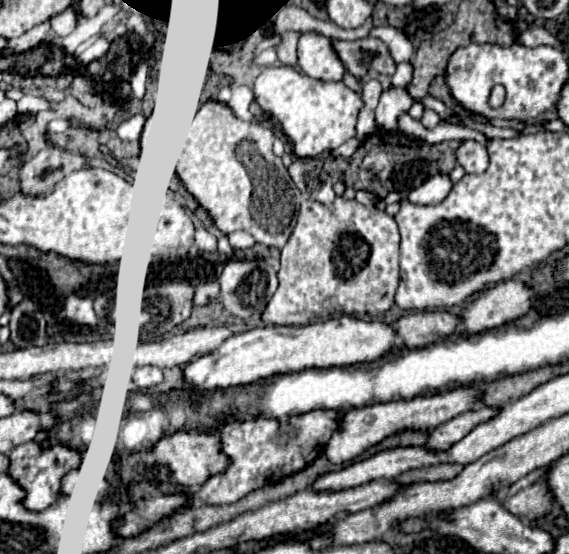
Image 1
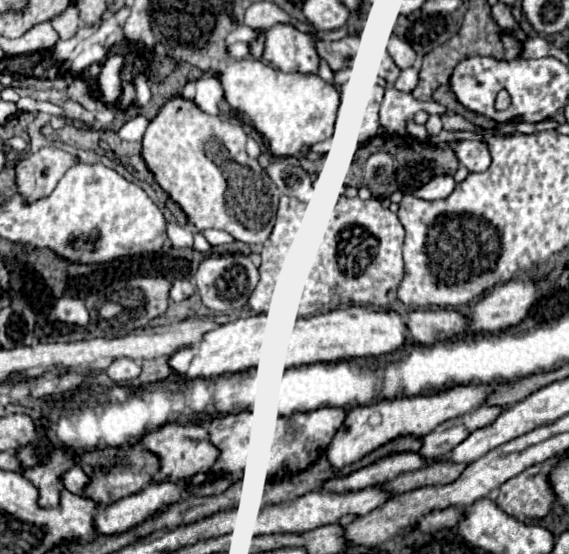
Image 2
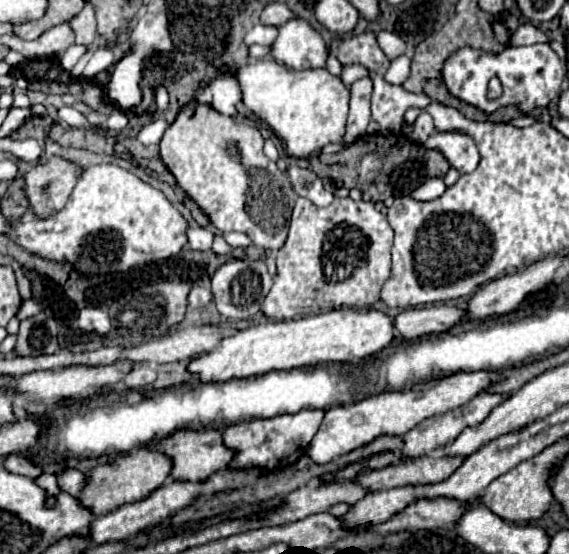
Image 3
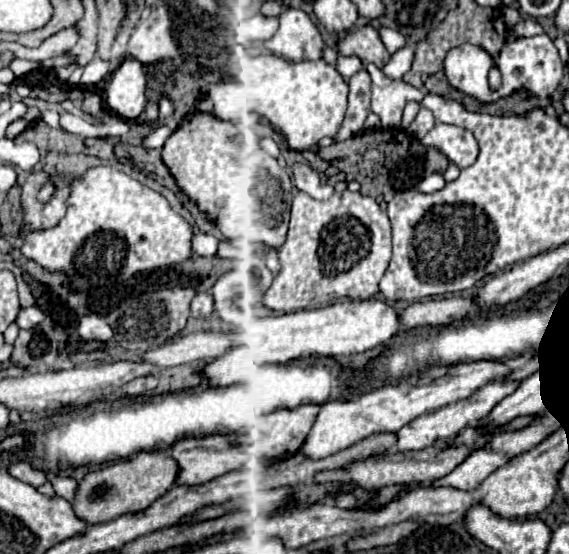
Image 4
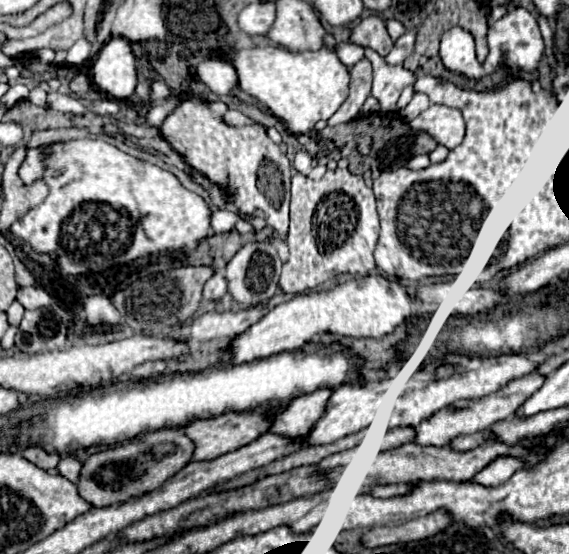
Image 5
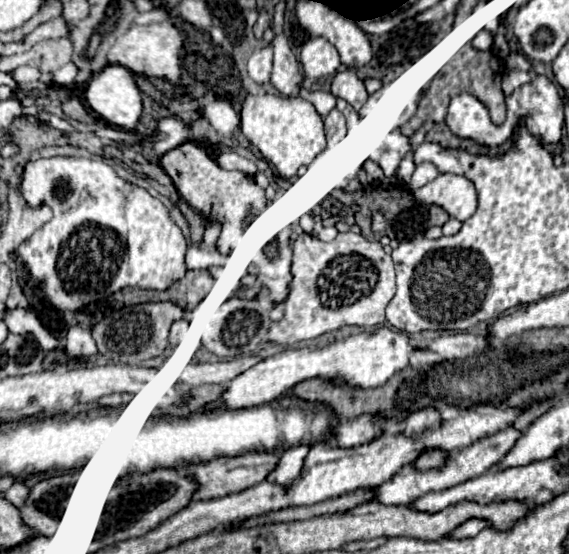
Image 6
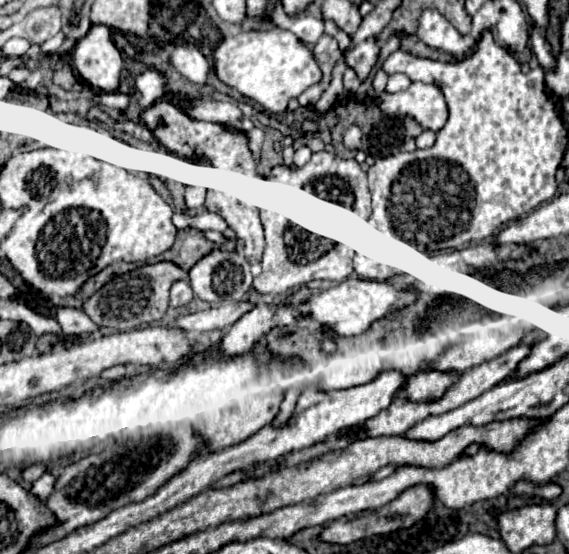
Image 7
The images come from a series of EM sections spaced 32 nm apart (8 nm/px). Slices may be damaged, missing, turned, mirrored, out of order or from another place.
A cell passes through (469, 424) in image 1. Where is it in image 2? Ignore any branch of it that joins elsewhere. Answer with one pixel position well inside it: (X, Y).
(441, 440)

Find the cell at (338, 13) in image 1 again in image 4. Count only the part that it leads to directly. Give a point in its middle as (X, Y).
(337, 11)

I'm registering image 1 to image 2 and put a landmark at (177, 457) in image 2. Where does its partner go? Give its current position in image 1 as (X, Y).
(193, 464)

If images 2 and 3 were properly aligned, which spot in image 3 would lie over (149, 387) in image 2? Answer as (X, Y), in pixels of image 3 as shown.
(161, 392)

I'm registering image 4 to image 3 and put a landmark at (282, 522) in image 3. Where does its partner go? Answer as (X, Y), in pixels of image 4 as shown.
(281, 516)

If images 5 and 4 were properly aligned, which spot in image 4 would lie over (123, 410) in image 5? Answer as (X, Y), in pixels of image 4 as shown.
(112, 429)

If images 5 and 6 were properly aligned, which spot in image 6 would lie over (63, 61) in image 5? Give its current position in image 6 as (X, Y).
(52, 80)

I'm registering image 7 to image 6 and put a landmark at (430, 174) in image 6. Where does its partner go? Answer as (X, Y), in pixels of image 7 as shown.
(403, 83)

